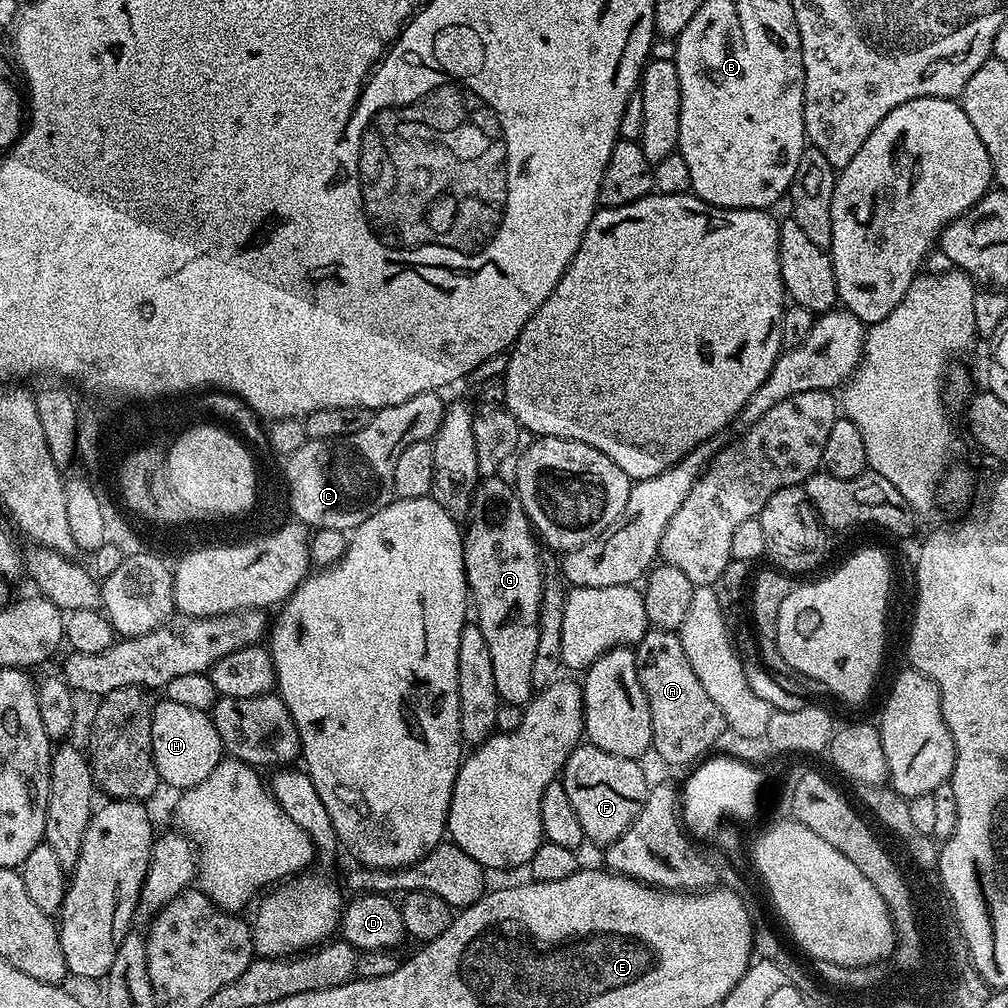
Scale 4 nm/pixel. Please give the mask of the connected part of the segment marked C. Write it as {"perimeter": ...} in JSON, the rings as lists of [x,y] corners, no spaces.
{"perimeter":[[[423,392],[414,394],[414,398],[406,398],[406,402],[398,402],[398,406],[386,406],[375,409],[370,423],[358,434],[350,434],[342,438],[329,440],[307,440],[294,454],[287,457],[284,468],[283,483],[288,492],[288,507],[291,515],[299,523],[308,525],[309,529],[329,528],[347,533],[355,530],[366,518],[378,514],[396,496],[394,490],[394,466],[402,450],[410,446],[410,442],[432,440],[442,426],[446,400],[440,392]]]}

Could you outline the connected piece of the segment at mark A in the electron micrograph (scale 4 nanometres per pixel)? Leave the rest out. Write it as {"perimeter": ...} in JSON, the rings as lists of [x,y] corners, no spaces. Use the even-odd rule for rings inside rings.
{"perimeter":[[[652,628],[635,645],[634,651],[638,682],[642,682],[642,690],[646,690],[650,702],[652,752],[668,764],[695,765],[713,751],[711,748],[726,732],[722,710],[718,710],[710,694],[706,694],[702,682],[698,682],[698,674],[694,674],[676,632]]]}

